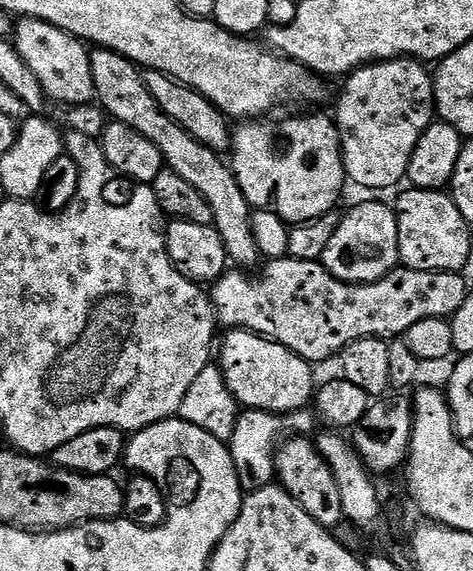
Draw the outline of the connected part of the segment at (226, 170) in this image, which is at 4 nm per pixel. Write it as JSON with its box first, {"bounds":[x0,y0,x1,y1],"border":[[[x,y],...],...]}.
{"bounds":[89,47,262,270],"border":[[[97,47],[90,52],[89,62],[93,91],[100,107],[112,120],[139,131],[139,135],[146,136],[151,139],[151,143],[155,143],[155,147],[159,147],[166,166],[173,169],[175,175],[187,179],[187,183],[191,183],[191,187],[195,187],[195,191],[199,191],[199,195],[207,199],[213,212],[213,225],[223,239],[230,262],[242,270],[252,270],[252,265],[256,261],[260,262],[262,256],[249,226],[251,206],[233,178],[232,168],[227,164],[226,158],[224,161],[221,158],[224,156],[218,150],[209,149],[199,143],[199,139],[192,137],[185,128],[161,110],[151,91],[147,91],[142,70],[132,61],[115,51]]]}

